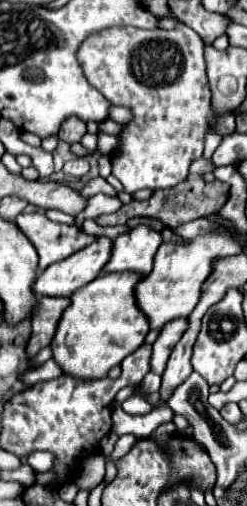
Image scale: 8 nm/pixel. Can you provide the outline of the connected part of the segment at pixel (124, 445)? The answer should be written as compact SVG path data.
M122 435L120 439L118 439L118 443L116 443L116 447L114 447L114 451L110 453L110 459L116 463L118 459L122 459L128 451L130 451L130 447L136 443L136 437L134 435Z

